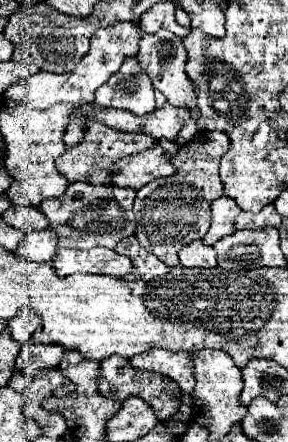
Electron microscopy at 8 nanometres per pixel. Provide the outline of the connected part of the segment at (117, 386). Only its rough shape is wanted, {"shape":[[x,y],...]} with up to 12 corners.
{"shape":[[100,361],[104,397],[140,395],[160,421],[178,413],[180,387],[168,375]]}

